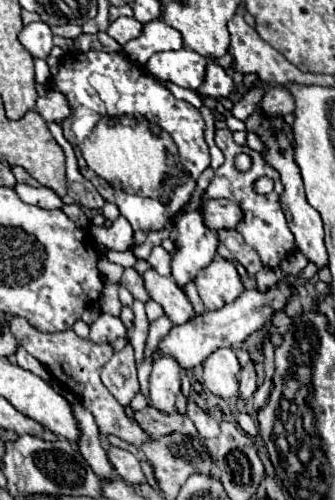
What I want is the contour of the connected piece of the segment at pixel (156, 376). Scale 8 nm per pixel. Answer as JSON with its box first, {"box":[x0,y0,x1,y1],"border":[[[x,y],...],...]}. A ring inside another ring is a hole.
{"box":[150,355,180,413],"border":[[[168,355],[158,357],[152,365],[150,375],[150,403],[164,413],[172,413],[178,391],[180,391],[178,363]]]}

